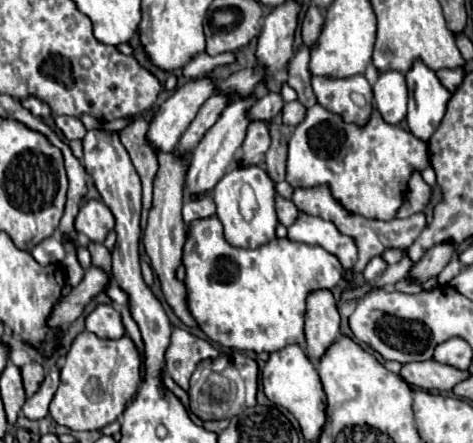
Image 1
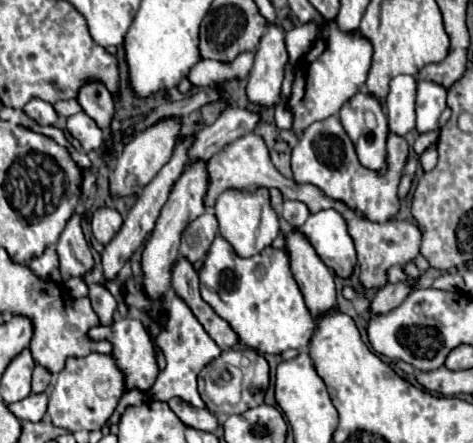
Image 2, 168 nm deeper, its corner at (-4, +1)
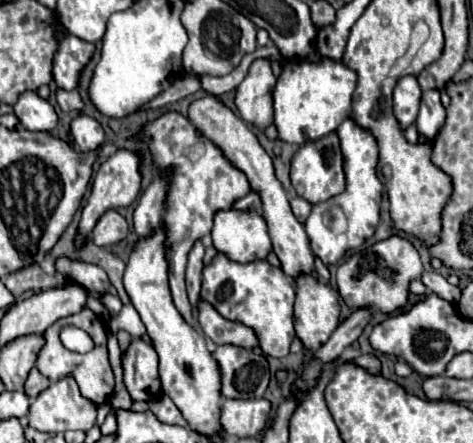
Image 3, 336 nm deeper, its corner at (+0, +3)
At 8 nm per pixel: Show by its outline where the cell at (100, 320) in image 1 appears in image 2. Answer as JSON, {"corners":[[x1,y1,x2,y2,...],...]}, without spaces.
{"corners":[[117,318,113,326,97,326,91,328,87,332,89,340,109,340,113,344,113,358,117,368,121,370,123,378,125,378,125,392,129,390,141,390,141,392,149,392,151,386,157,380,159,374,159,366,155,360,155,350,153,350,153,342,149,342,149,334,145,332,143,324,139,320,129,320,129,318]]}

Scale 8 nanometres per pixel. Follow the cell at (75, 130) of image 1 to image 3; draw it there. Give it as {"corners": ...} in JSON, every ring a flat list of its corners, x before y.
{"corners":[[79,114,77,118,73,118,71,134,81,152,91,152,91,150,99,148,105,140,105,132,103,132,101,124,95,118,85,116,85,114]]}

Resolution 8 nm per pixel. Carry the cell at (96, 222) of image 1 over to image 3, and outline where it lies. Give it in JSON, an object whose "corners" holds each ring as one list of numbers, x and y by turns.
{"corners":[[107,210,93,228,93,242,97,246,111,246,127,236,127,222,115,210]]}

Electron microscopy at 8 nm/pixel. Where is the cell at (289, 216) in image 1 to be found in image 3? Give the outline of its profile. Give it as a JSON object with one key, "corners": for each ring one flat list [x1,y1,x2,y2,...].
{"corners":[[293,198,291,200,291,210,293,210,293,214,295,214,295,218,303,224,305,220,307,220,307,216,309,216,309,212,311,212,311,204,309,202,305,202,303,198]]}

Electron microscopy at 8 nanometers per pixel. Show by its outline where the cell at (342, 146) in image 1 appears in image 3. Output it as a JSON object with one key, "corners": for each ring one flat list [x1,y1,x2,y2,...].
{"corners":[[335,132,319,138,309,140,293,154,293,166,291,166,291,182,301,198,305,198,311,204,319,204,329,200,331,196,341,194,345,190,345,172,343,172,343,156,339,148,339,138]]}

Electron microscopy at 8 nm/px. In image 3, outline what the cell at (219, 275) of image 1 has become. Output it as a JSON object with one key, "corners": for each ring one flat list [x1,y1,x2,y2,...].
{"corners":[[217,252,213,262,203,268,203,284,201,284,201,298,209,302,223,318,229,318,233,322,241,322,249,326,259,340,259,348,273,356,283,358,289,354,289,346,295,338,293,330,293,302,295,302,295,284,291,278,283,274,281,268,271,266,267,260,253,260,253,262,233,262,223,252]]}

